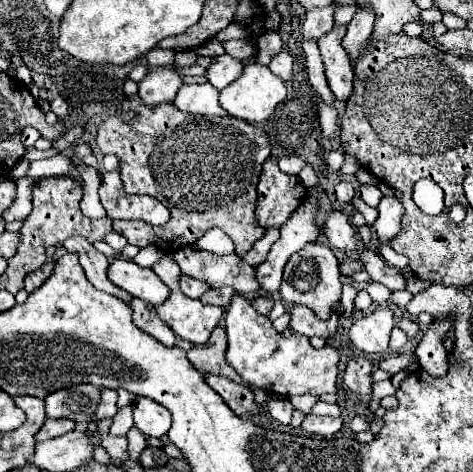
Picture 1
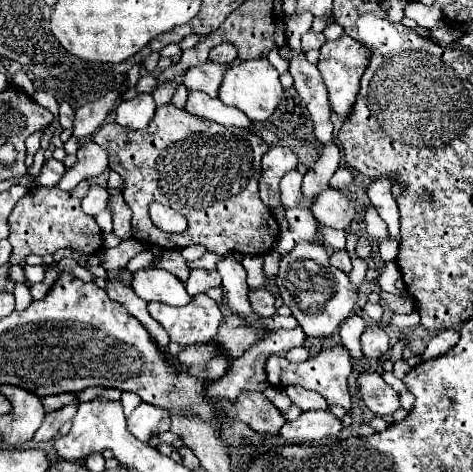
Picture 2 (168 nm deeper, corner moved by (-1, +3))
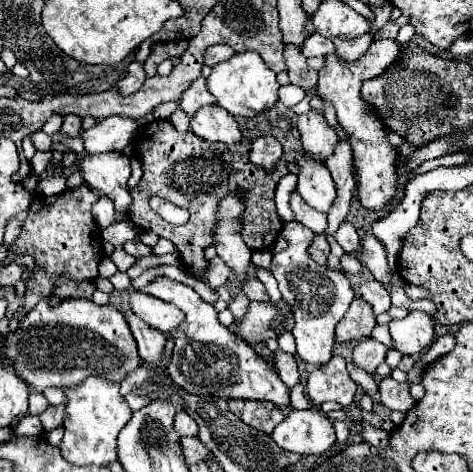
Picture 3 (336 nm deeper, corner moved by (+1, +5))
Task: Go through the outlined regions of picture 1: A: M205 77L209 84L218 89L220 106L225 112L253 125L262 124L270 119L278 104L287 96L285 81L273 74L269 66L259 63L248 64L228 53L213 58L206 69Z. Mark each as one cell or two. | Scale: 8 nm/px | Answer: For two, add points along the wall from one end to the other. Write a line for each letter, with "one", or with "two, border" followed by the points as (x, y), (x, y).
A: two, border (245, 62), (239, 75), (219, 91)

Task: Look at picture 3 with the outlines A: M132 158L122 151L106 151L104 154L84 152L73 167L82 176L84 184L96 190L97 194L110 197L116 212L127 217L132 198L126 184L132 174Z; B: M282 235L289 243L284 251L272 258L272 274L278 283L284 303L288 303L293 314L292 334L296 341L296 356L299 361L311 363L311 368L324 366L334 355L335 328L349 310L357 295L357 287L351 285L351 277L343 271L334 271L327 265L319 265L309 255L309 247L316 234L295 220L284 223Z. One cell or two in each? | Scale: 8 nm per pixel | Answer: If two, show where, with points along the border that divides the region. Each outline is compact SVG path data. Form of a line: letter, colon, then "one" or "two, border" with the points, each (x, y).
A: one
B: one

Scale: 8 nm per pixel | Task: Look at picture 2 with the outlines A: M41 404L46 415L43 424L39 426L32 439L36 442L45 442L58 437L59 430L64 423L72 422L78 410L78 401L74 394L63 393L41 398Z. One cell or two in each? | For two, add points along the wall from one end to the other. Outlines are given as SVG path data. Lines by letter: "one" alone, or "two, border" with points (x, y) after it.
A: two, border (77, 404), (65, 404), (56, 410), (46, 413)

